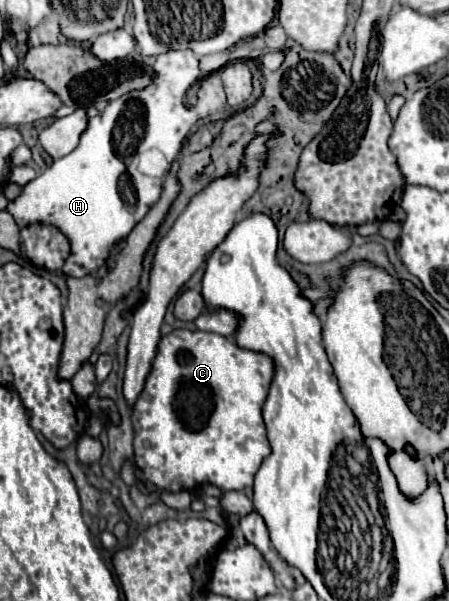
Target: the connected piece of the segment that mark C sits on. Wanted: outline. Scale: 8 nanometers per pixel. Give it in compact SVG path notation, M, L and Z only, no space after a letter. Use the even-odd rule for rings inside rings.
M174 329L158 343L158 353L146 377L146 393L140 393L132 407L134 461L142 475L164 491L188 491L204 483L224 491L252 487L254 475L264 457L270 455L260 405L264 405L274 377L274 361L264 353L242 349L234 339L218 333Z

